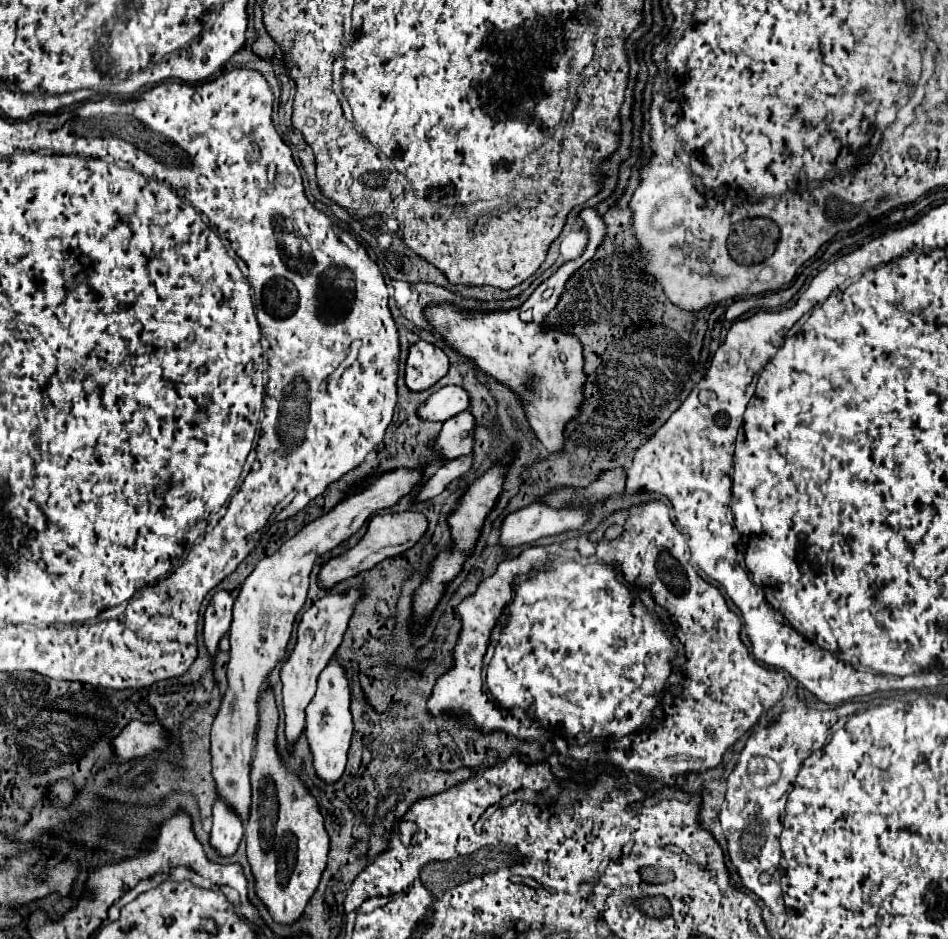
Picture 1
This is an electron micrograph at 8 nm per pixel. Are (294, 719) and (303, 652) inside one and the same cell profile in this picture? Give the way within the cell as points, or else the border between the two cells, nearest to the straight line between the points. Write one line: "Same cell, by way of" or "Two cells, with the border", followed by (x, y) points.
Same cell, by way of (296, 697)

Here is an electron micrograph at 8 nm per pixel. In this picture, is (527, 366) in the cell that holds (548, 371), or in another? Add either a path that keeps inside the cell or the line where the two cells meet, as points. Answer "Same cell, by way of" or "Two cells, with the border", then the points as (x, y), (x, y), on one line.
Same cell, by way of (537, 367)

